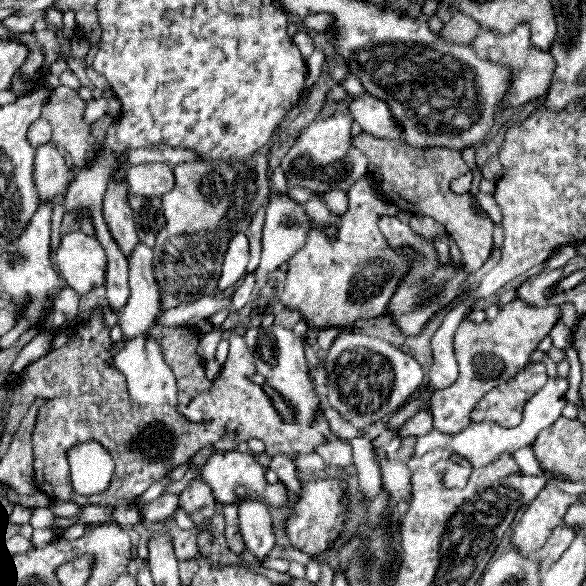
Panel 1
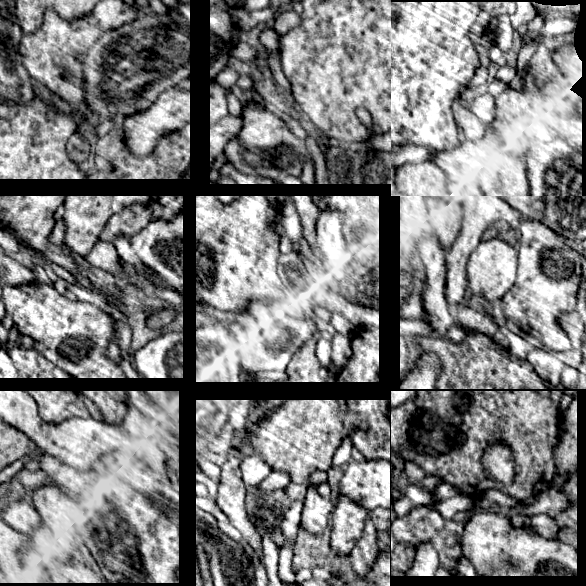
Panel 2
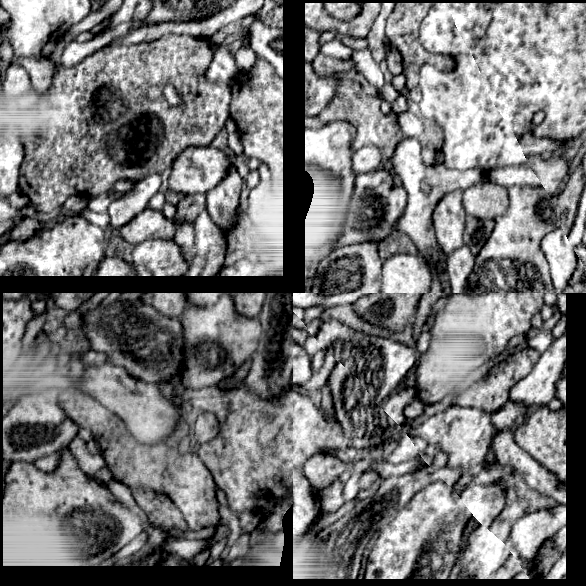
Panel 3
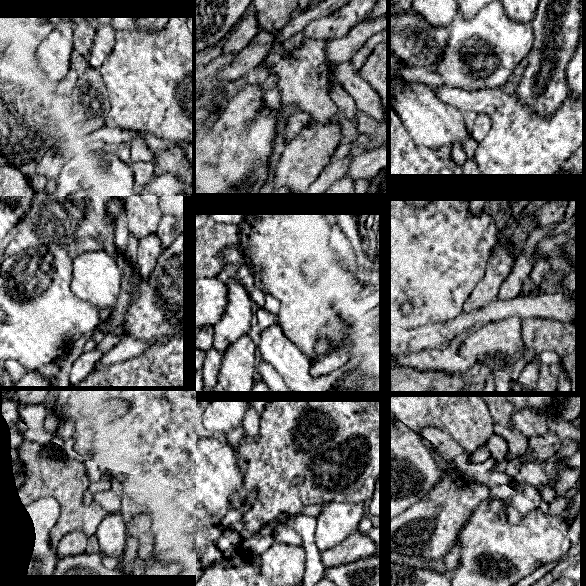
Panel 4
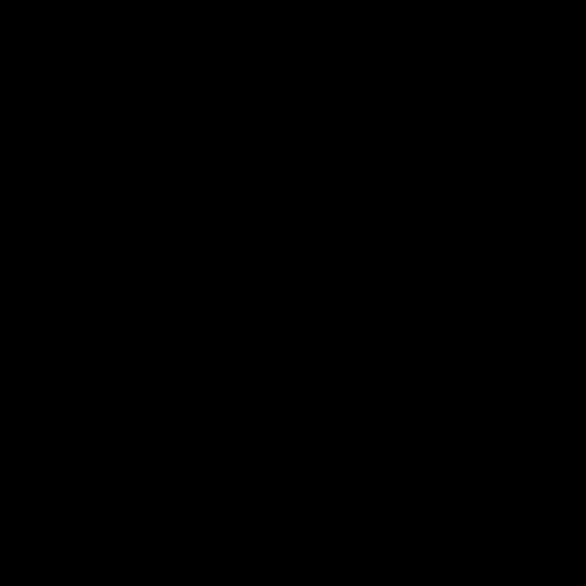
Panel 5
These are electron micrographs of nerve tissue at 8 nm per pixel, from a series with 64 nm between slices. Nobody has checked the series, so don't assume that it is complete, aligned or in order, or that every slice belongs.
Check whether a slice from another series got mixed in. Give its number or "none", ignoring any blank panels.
none

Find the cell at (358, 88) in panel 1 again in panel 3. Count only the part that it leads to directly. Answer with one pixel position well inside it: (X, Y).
(92, 358)

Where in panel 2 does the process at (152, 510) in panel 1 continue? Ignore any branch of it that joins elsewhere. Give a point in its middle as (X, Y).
(418, 498)

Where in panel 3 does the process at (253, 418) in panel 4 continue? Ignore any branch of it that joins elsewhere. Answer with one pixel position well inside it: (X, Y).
(41, 70)

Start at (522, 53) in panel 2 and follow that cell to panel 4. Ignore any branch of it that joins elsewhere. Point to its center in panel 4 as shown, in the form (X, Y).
(34, 415)

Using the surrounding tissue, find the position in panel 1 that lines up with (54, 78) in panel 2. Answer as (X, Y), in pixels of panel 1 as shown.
(512, 97)

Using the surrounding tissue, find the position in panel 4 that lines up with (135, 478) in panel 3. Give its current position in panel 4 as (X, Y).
(408, 403)

